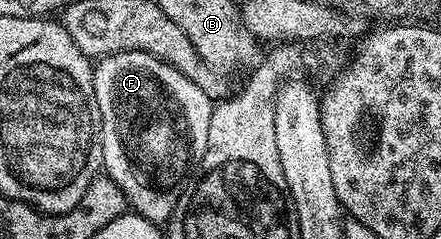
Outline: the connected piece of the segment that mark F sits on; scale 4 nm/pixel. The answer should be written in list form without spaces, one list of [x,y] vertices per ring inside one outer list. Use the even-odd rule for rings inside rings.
[[[120,51],[107,57],[97,58],[94,65],[94,90],[96,91],[96,103],[100,107],[102,116],[102,168],[105,176],[111,177],[117,183],[120,191],[126,197],[127,206],[138,216],[155,223],[169,222],[183,189],[186,188],[199,163],[204,159],[204,151],[208,147],[208,123],[214,110],[212,99],[208,95],[204,95],[204,91],[200,91],[200,87],[196,83],[192,83],[192,79],[180,75],[180,71],[176,71],[176,67],[172,67],[166,61],[161,61],[158,57],[153,57],[151,53],[144,51]]]

